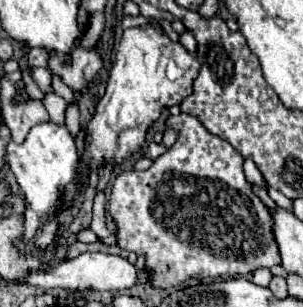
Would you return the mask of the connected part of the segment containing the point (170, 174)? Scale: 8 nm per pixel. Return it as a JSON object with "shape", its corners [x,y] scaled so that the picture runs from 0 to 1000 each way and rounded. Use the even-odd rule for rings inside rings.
{"shape":[[[624,371],[564,378],[551,410],[591,423],[591,450],[551,502],[505,521],[505,541],[479,560],[393,567],[373,599],[353,691],[386,730],[386,795],[419,821],[485,834],[485,873],[512,879],[498,925],[525,938],[571,938],[637,899],[809,899],[861,866],[894,873],[927,860],[894,756],[888,684],[835,632],[828,599],[802,573],[802,508],[762,482],[756,463],[690,436],[663,397]]]}

